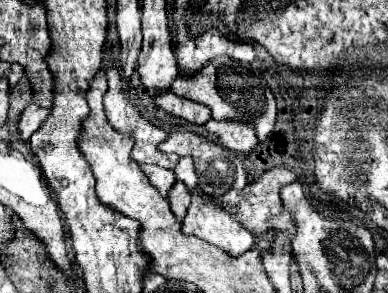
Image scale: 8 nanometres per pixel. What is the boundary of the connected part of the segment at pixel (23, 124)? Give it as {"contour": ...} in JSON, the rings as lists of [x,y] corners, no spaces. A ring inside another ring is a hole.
{"contour":[[[30,102],[30,106],[22,112],[22,118],[18,122],[18,128],[20,128],[20,138],[22,140],[28,140],[38,128],[40,128],[40,122],[46,120],[50,108],[42,108],[34,102]]]}

